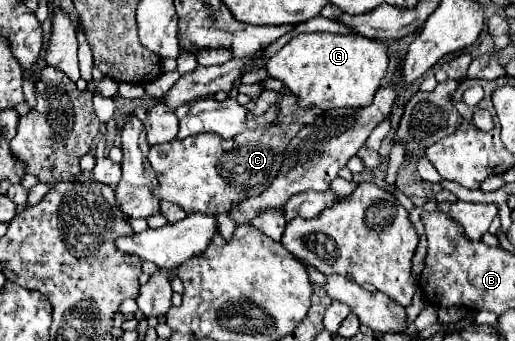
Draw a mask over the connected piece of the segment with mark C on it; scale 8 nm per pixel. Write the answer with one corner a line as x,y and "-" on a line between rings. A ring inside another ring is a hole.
262,91
254,105
254,113
264,113
272,103
278,105
280,123
268,129
244,131
230,141
224,141
216,133
200,133
186,139
174,139
164,145
154,145
148,153
150,165
156,171
158,185
152,193
158,199
180,205
186,213
204,211
204,215
216,215
228,211
232,203
240,203
246,197
260,195
276,177
288,141
304,127
310,125
318,109
302,109
296,105
296,97
280,95
276,91

